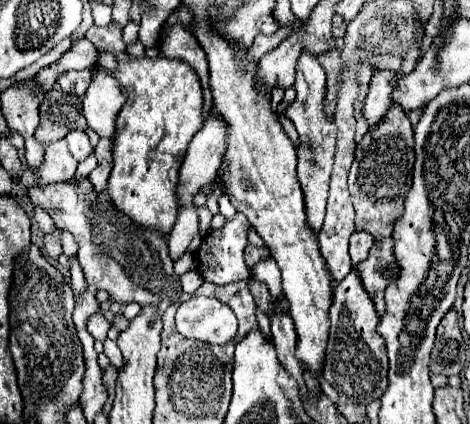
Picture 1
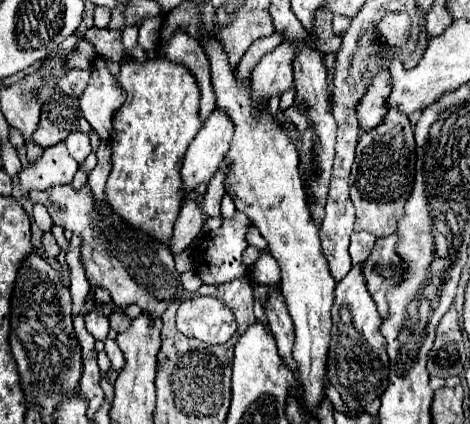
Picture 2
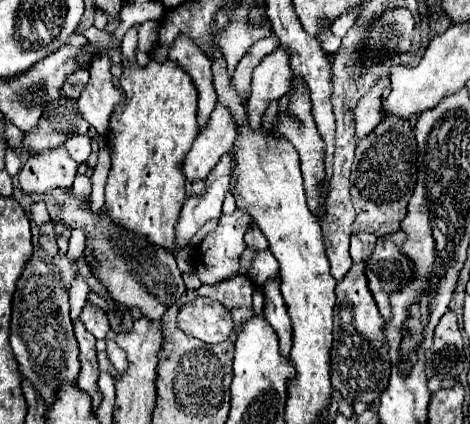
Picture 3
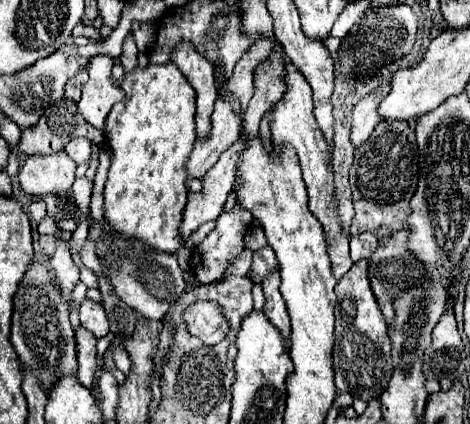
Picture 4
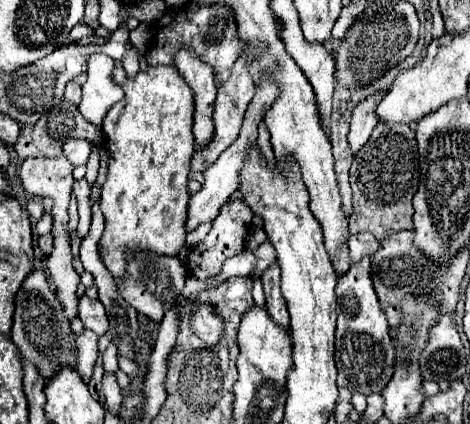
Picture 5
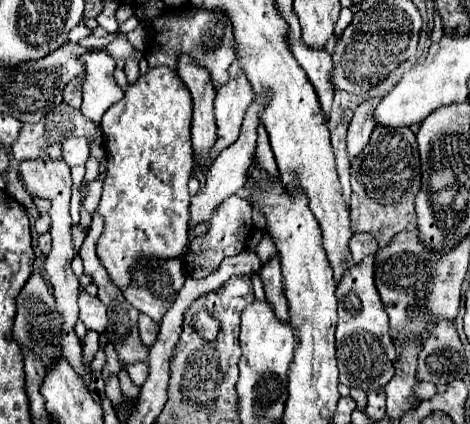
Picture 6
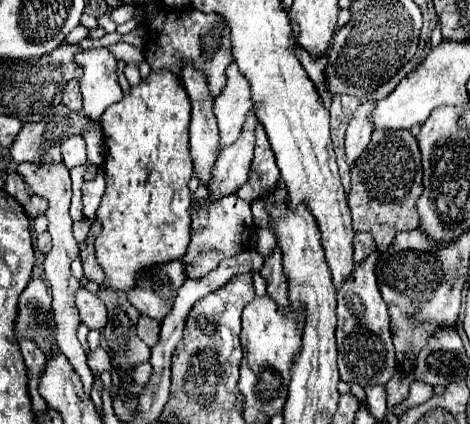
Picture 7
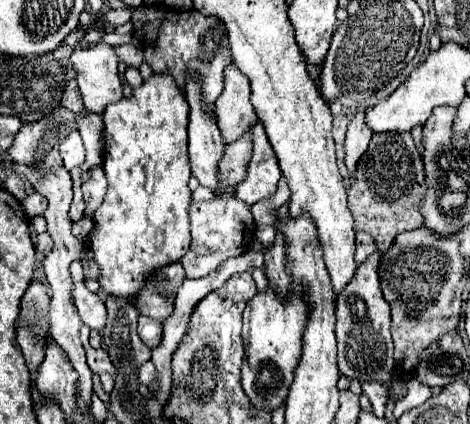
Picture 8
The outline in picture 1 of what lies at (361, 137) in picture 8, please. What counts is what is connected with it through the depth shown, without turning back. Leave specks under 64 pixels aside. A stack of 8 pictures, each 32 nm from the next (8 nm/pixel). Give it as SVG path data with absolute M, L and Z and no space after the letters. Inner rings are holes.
M378 70L372 76L370 90L362 106L362 118L370 128L376 126L382 120L382 116L388 112L394 86L396 86L396 78L394 78L394 72L390 70Z

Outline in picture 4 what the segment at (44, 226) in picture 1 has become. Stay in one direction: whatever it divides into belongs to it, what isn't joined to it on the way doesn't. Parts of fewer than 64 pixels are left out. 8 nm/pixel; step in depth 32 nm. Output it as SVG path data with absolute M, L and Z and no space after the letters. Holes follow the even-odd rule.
M32 201L29 205L28 212L33 220L40 223L47 215L46 205L41 201Z

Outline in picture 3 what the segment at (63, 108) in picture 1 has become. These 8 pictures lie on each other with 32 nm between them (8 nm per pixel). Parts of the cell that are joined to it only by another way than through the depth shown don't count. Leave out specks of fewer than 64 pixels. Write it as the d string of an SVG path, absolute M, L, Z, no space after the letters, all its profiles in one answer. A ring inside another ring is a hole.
M62 96L44 108L44 114L38 126L32 132L24 134L22 148L30 154L48 152L48 150L64 146L68 136L76 136L76 134L90 136L98 144L104 142L104 136L96 134L96 128L92 128L80 116L76 100Z

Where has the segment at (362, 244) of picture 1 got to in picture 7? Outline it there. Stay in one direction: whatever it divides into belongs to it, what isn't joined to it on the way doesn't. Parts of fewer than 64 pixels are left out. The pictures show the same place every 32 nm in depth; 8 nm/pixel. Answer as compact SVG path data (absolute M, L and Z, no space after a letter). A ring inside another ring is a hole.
M356 232L356 236L354 236L354 262L360 264L372 252L376 252L374 238L368 232Z

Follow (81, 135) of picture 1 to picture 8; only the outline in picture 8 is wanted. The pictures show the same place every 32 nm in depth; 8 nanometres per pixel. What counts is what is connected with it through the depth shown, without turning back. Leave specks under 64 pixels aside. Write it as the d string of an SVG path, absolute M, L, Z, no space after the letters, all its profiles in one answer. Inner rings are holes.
M72 130L66 136L66 140L60 144L60 154L62 154L66 170L72 170L84 164L84 144L78 130Z

